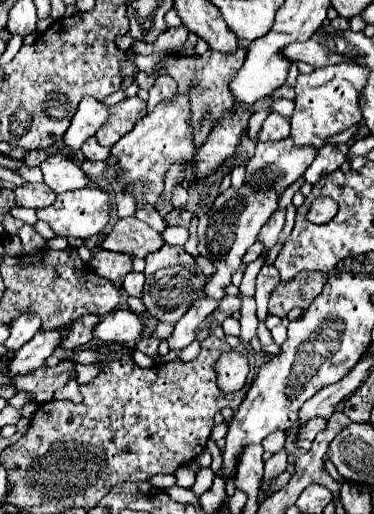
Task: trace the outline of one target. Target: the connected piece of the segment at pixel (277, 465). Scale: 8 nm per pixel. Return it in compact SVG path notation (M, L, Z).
M285 450L273 454L273 456L265 462L265 476L263 476L263 482L261 482L261 488L259 488L259 496L263 496L263 494L269 490L269 486L273 484L273 480L275 480L281 472L285 472L285 468L287 468L287 452L285 452Z

